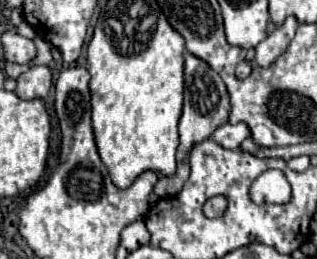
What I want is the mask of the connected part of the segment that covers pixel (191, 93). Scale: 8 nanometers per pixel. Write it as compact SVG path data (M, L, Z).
M186 54L186 62L184 62L184 110L182 110L182 118L180 118L180 146L178 146L178 170L174 176L160 176L158 184L154 186L154 194L158 198L172 198L180 192L182 184L186 182L186 176L190 174L190 166L188 166L188 158L190 158L190 150L194 148L194 144L206 140L212 136L212 132L228 122L228 114L230 114L230 96L228 90L220 78L218 72L214 72L202 58L194 56L194 54Z

